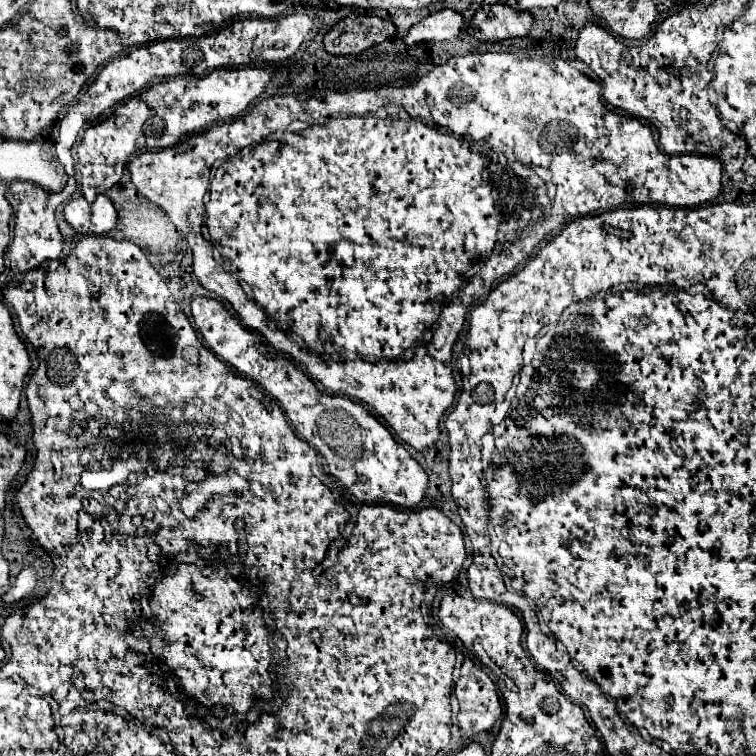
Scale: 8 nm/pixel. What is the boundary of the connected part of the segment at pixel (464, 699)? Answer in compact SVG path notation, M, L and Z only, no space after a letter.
M464 656L461 676L455 684L455 695L459 702L457 720L464 735L462 739L491 730L497 718L501 718L503 710L496 684L468 656Z

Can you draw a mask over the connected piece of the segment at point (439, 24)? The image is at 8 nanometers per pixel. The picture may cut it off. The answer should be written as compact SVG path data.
M439 10L429 14L421 22L413 24L411 30L401 38L403 44L417 44L417 42L441 42L457 38L459 28L463 24L463 16L453 10Z

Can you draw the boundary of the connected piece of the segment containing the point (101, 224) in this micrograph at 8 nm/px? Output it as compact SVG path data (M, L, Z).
M99 194L93 204L85 198L73 198L65 204L65 220L81 234L107 234L115 228L117 212L105 194Z

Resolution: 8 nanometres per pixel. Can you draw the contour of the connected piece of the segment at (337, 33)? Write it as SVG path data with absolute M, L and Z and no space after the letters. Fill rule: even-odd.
M347 16L325 34L323 48L337 56L359 54L391 36L395 36L391 20L383 20L379 16Z

